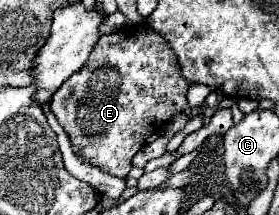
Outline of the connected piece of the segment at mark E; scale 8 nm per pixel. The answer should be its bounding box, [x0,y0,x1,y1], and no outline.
[49,25,201,177]

